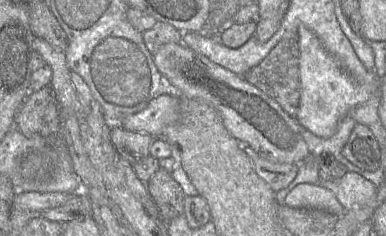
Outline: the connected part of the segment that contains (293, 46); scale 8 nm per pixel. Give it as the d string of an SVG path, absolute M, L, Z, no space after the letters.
M298 37L283 38L243 77L295 118L300 102Z

